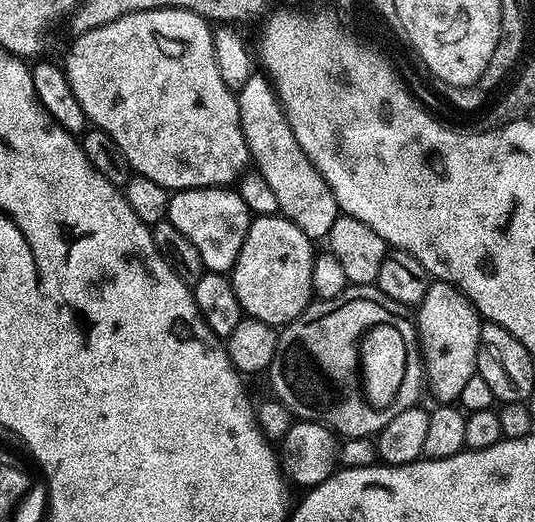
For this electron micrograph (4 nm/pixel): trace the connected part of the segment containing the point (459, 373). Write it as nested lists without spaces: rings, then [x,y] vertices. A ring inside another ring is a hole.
[[[441,281],[431,282],[430,288],[424,293],[422,302],[417,304],[416,311],[418,311],[418,343],[422,346],[422,367],[426,370],[426,383],[430,386],[431,393],[438,398],[435,400],[439,404],[457,404],[468,377],[472,377],[476,373],[478,342],[483,320],[475,311],[474,304],[462,294],[459,288]]]

